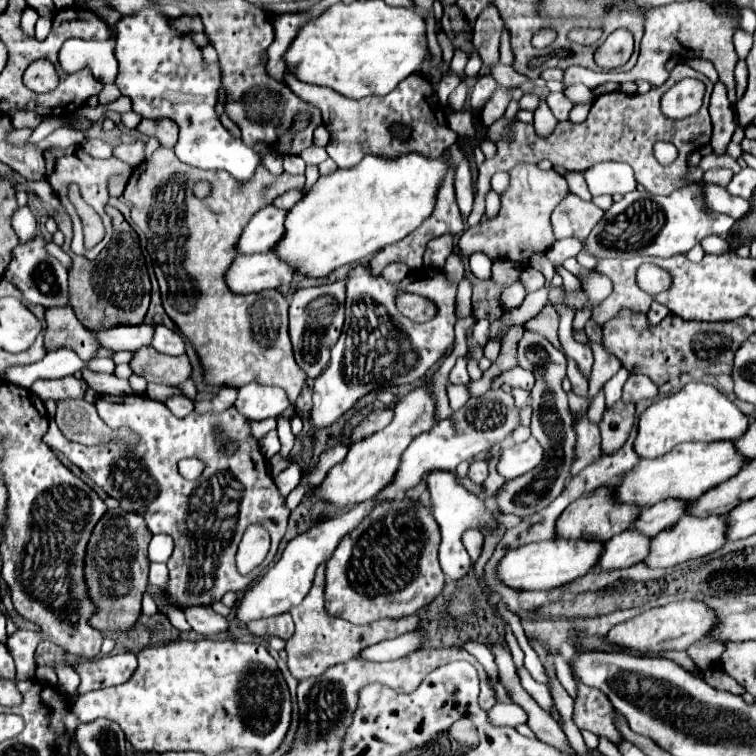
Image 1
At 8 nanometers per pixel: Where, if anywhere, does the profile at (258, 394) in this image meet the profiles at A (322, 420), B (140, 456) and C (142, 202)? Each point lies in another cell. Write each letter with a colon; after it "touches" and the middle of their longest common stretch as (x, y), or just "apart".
A: apart
B: touches (240, 413)
C: touches (269, 386)

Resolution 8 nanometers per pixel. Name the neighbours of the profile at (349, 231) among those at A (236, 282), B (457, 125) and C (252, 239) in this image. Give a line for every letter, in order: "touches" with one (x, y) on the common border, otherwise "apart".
A: touches (286, 262)
B: apart
C: touches (284, 230)

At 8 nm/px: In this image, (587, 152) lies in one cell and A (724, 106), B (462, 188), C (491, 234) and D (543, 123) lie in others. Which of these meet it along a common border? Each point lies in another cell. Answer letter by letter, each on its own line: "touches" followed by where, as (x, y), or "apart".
A: touches (709, 114)
B: touches (471, 210)
C: touches (522, 162)
D: touches (552, 131)

